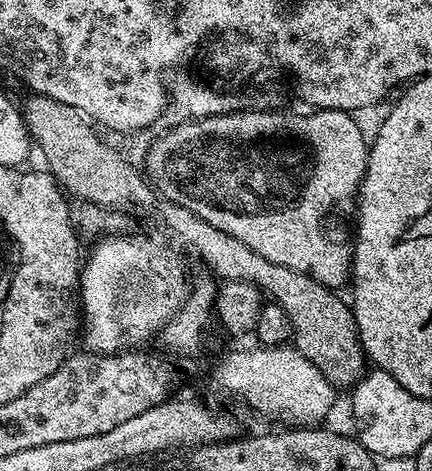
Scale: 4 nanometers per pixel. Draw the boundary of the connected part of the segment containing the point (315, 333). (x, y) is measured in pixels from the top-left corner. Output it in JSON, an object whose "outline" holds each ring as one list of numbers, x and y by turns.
{"outline":[[168,201,162,206,163,224,202,258,217,279,250,282,265,295,272,295,269,297,282,306,290,320,293,347,308,361,314,362,314,366,318,367,333,387,340,390,355,387,366,371,366,357,357,334,356,320,345,299,343,301,333,289,322,286,308,275,262,258,244,242,231,238,220,228,196,218,188,208]]}

